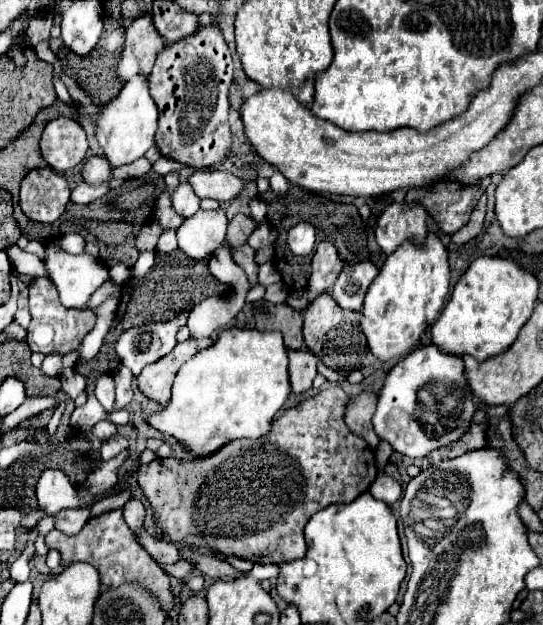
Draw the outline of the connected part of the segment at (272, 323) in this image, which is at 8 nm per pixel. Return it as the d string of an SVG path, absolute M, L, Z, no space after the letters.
M258 300L252 302L252 314L258 330L276 330L284 336L284 344L288 348L302 348L302 314L292 306Z

